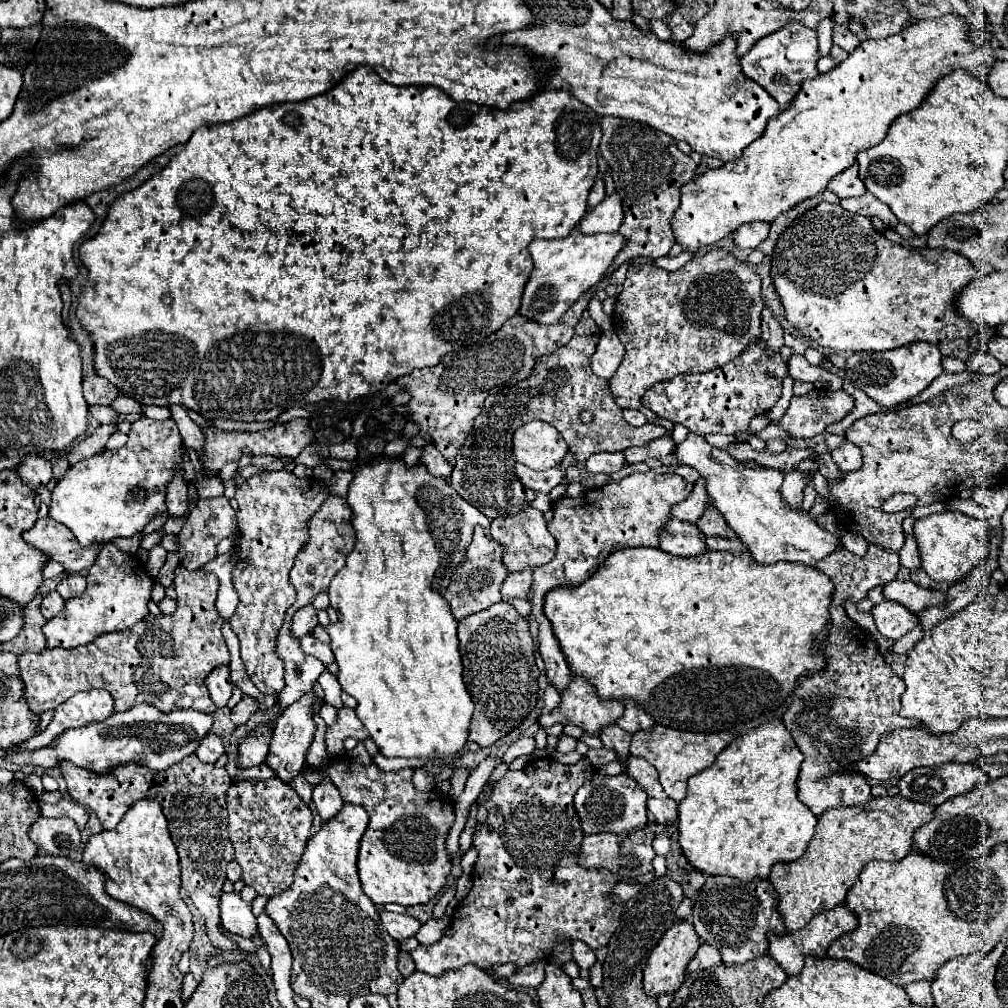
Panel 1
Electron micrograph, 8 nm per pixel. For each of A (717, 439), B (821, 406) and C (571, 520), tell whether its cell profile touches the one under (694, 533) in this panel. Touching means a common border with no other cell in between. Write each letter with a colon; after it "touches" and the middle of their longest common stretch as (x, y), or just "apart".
A: apart
B: apart
C: touches (661, 532)

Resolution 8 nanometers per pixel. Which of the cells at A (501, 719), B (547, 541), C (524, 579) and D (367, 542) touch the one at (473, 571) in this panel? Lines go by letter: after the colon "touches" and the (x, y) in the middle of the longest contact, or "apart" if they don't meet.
A: touches (481, 610)
B: touches (502, 550)
C: touches (501, 585)
D: touches (454, 570)

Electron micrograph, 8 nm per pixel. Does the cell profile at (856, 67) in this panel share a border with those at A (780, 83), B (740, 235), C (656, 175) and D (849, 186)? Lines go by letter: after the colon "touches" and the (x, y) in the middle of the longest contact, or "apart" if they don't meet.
A: touches (799, 91)
B: touches (750, 221)
C: touches (677, 209)
D: touches (837, 174)

